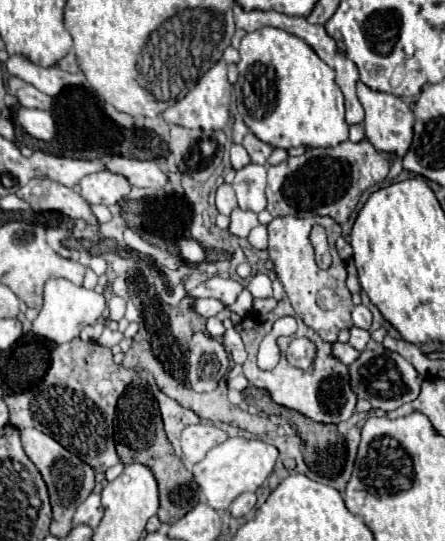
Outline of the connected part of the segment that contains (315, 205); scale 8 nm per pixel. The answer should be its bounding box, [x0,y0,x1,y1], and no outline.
[267,140,389,224]

